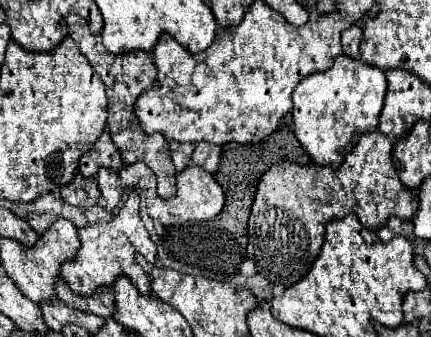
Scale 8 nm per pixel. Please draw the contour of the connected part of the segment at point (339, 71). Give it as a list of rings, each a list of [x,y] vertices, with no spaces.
[[[341,55],[331,69],[305,77],[293,91],[295,137],[317,165],[339,167],[347,147],[353,145],[355,131],[359,137],[377,129],[385,89],[387,79],[379,67]]]

